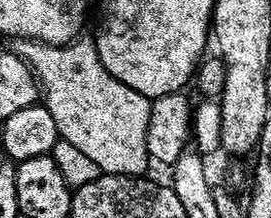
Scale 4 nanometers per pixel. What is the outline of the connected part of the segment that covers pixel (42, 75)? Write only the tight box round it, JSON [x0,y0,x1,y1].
[16,38,152,176]

